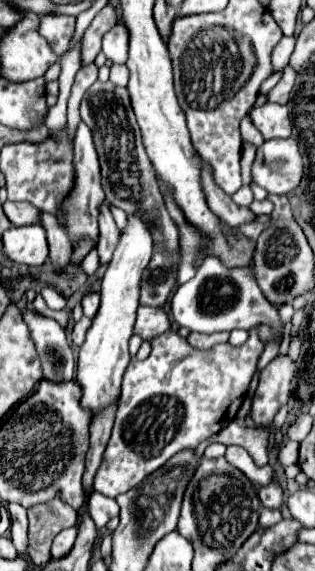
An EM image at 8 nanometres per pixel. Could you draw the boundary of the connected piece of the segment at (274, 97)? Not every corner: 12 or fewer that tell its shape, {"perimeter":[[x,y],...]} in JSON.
{"perimeter":[[284,68],[280,82],[266,94],[268,102],[286,104],[297,73]]}

